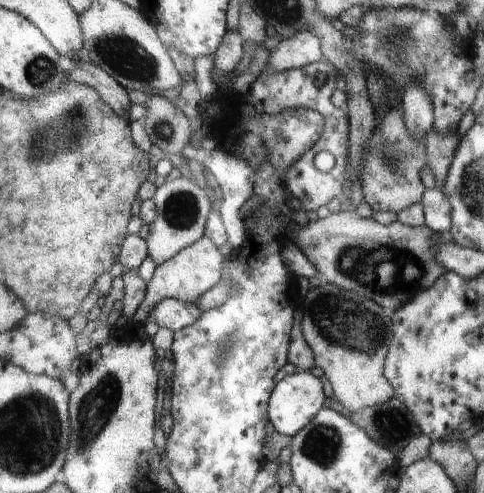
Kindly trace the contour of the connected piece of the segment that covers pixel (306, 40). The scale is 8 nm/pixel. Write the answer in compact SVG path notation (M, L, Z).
M302 31L282 41L271 52L268 67L278 72L299 69L321 61L324 52L321 50L321 39L310 31Z

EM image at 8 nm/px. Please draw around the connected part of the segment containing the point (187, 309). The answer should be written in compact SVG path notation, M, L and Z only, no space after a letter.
M170 297L153 308L150 320L156 321L162 328L177 332L196 324L204 314L199 304Z

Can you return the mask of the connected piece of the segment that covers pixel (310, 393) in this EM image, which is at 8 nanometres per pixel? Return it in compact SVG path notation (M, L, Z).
M310 371L287 374L273 390L272 400L269 402L270 422L280 434L293 437L317 416L320 408L324 406L324 400L326 396L322 392L322 382Z

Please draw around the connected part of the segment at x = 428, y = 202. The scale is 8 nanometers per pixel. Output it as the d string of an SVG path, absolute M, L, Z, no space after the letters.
M440 188L425 189L421 203L424 206L426 226L434 232L447 235L451 225L452 208L445 194Z

